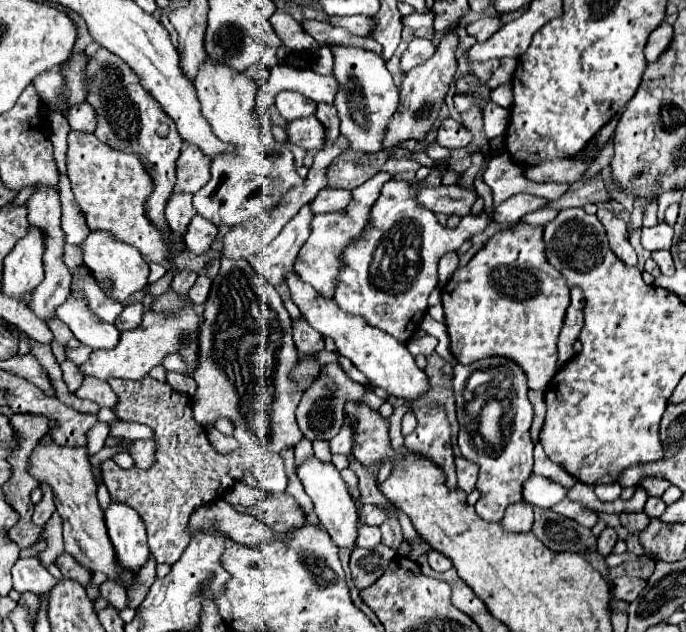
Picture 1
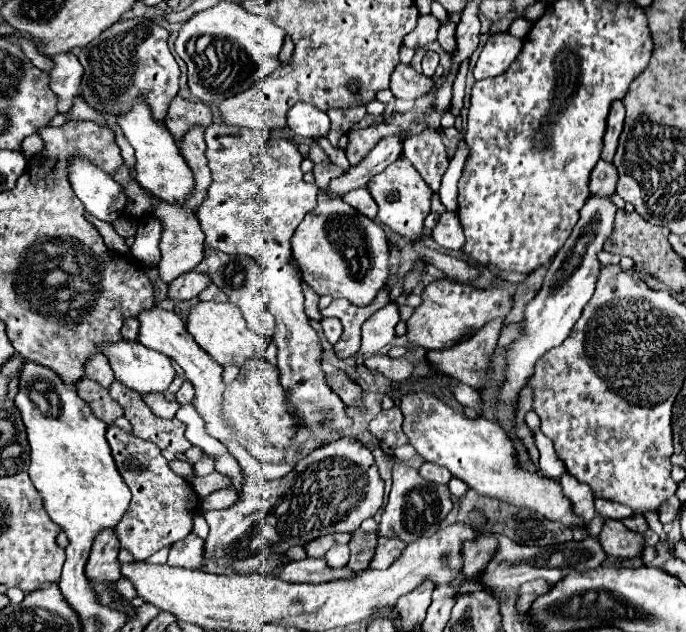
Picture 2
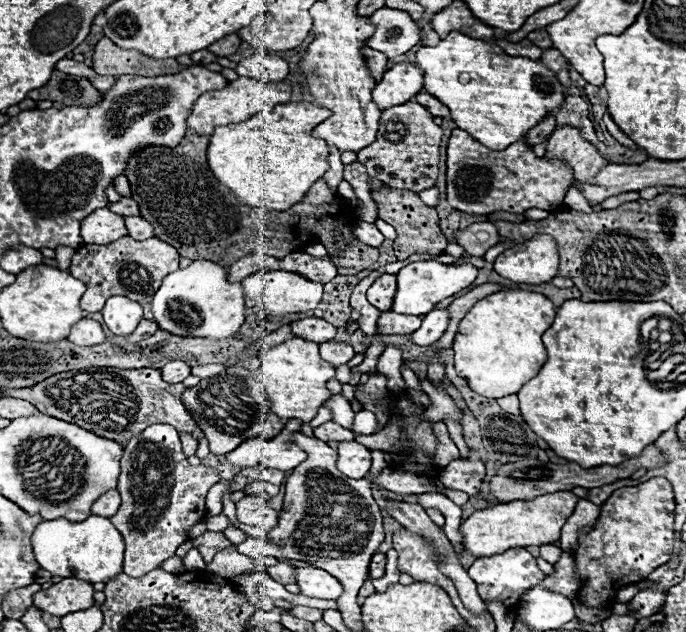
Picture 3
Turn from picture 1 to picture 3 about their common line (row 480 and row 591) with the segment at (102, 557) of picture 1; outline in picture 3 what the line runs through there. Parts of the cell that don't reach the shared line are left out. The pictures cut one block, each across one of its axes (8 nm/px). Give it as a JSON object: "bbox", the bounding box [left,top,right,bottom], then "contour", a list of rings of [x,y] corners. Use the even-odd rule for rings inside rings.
{"bbox":[34,578,94,616],"contour":[[[64,578],[52,584],[48,590],[34,594],[34,606],[52,616],[66,616],[70,612],[88,610],[94,604],[94,588],[90,582],[78,578]]]}

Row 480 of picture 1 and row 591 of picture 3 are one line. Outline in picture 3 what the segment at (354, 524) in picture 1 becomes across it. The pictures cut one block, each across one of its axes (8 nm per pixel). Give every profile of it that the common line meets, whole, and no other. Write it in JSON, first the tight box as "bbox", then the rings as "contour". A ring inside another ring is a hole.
{"bbox":[296,566,344,600],"contour":[[[308,566],[308,568],[296,568],[296,584],[300,586],[300,592],[310,598],[322,598],[322,600],[338,600],[344,592],[342,584],[330,576],[326,570]]]}

